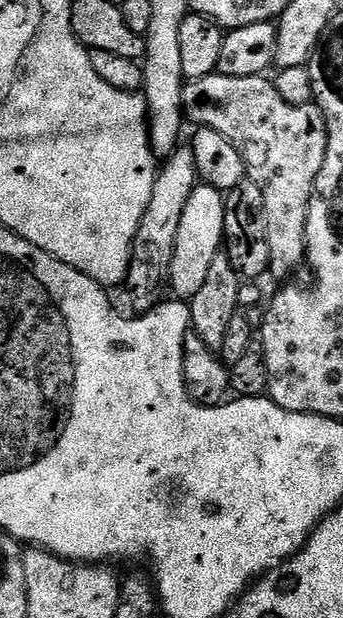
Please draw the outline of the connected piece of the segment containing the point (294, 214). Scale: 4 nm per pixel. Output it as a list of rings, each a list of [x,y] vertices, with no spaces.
[[[218,72],[183,87],[183,112],[188,123],[216,130],[237,148],[247,166],[246,177],[261,188],[265,224],[269,228],[270,277],[287,278],[307,256],[307,213],[313,184],[327,151],[327,118],[321,108],[294,106],[281,100],[270,77],[225,76]]]

